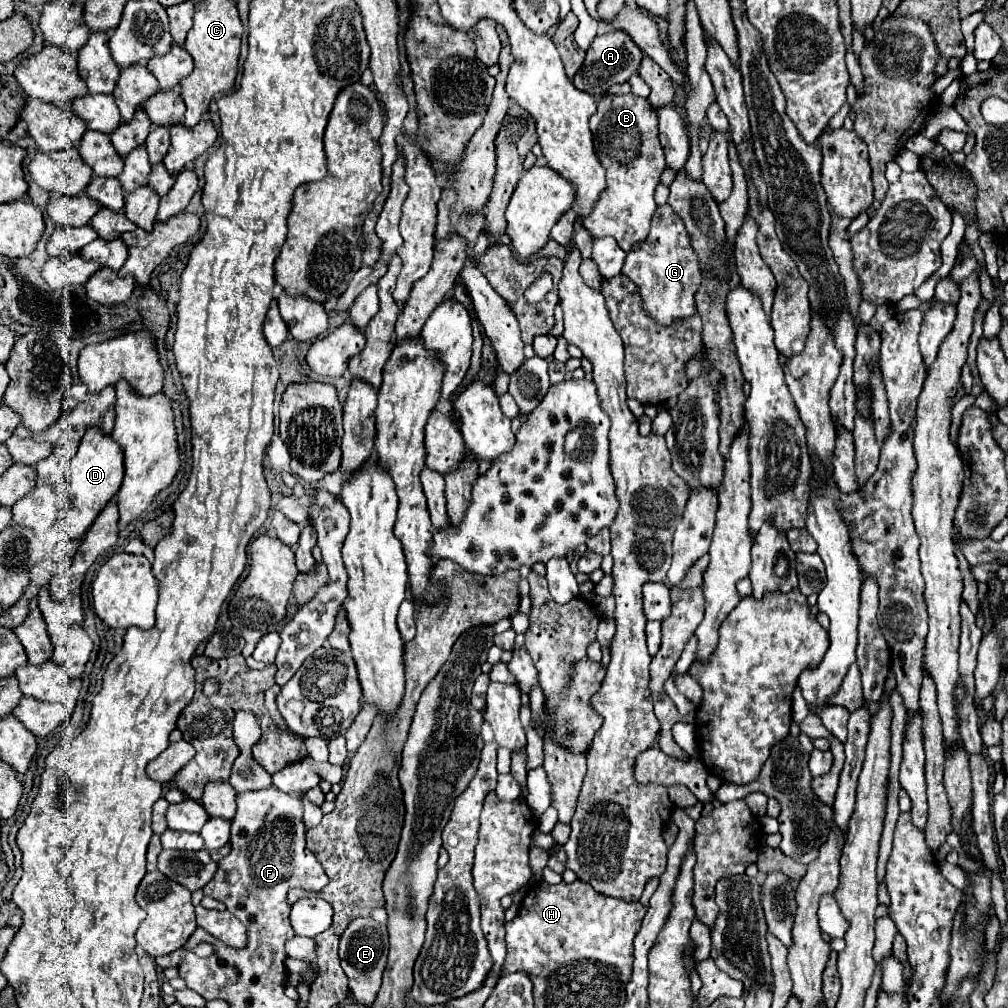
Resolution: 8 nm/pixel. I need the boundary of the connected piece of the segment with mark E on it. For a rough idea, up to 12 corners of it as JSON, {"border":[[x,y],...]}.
{"border":[[354,918],[340,934],[340,962],[358,1004],[382,986],[388,932]]}

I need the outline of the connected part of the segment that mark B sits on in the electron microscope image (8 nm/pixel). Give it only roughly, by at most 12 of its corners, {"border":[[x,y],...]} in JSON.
{"border":[[604,94],[590,118],[608,186],[584,226],[644,240],[666,168],[654,106]]}

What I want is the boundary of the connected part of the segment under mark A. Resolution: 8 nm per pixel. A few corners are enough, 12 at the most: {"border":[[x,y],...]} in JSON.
{"border":[[624,32],[596,36],[574,86],[600,98],[640,68]]}

